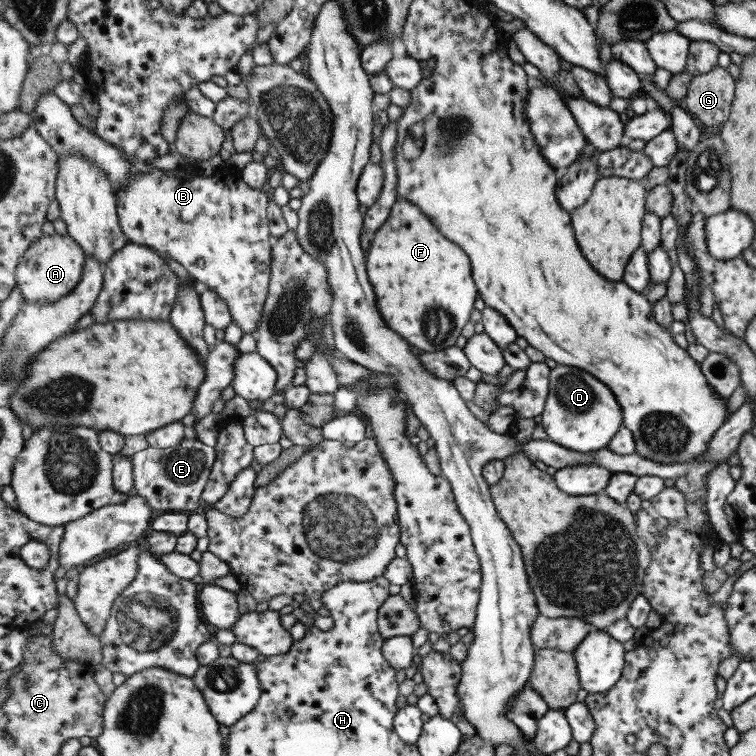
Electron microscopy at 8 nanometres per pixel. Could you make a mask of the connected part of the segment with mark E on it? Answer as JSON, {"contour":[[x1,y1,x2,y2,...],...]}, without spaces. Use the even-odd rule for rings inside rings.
{"contour":[[188,436,181,444,158,449,148,446,137,451,131,460,134,464,134,492,147,498,151,508,167,512,197,512,201,508,203,491,209,482,217,460,217,448,205,444,197,437]]}

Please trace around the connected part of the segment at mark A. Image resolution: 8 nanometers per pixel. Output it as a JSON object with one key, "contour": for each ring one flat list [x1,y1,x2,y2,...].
{"contour":[[43,235,37,239,19,261,17,280,27,303,57,303,71,295,82,282,86,267,86,252,71,235]]}

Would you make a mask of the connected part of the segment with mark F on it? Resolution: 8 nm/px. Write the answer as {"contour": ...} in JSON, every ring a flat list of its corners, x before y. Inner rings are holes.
{"contour":[[399,198,391,216,374,234,368,250,367,270,379,296,379,312,389,328,395,328,409,345,422,352,440,352,455,347,475,310,478,285,470,256,447,240,417,204]]}

